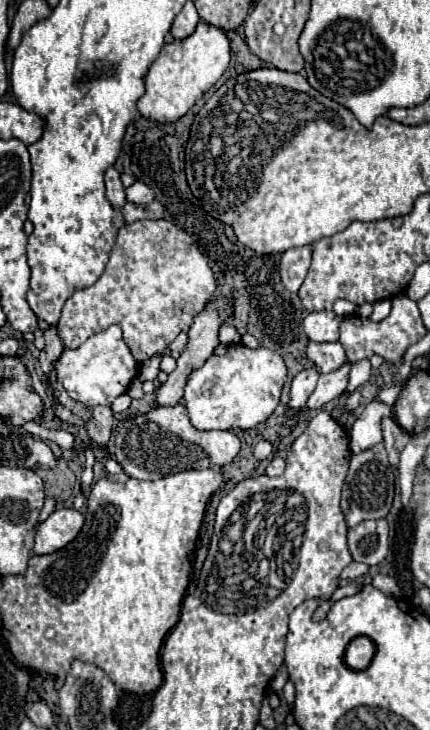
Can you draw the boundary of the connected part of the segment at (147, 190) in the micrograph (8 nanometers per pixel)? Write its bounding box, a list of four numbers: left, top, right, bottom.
[127,183,155,205]

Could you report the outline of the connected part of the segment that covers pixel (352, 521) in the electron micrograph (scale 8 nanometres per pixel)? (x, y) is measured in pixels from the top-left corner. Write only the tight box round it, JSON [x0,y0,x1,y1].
[341,443,395,527]

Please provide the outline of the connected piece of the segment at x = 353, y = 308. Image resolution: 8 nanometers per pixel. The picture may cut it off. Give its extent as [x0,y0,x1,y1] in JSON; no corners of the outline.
[333,299,359,317]

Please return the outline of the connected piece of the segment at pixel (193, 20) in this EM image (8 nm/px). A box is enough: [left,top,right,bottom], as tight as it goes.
[171,1,199,39]

